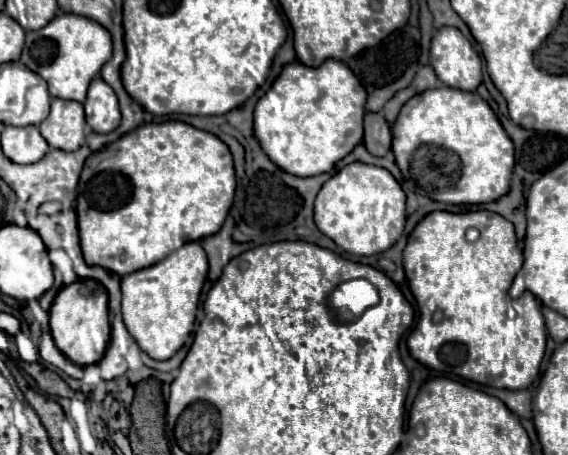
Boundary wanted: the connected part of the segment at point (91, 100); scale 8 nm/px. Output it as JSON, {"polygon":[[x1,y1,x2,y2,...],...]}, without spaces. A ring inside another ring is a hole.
{"polygon":[[96,76,90,82,88,98,84,102,86,110,86,122,88,126,98,134,108,134,118,128,120,124,120,108,118,98,106,82,102,82,100,76]]}

